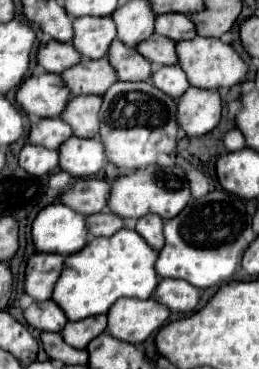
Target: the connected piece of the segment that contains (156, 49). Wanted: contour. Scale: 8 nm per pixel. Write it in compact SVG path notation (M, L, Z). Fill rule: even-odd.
M149 36L147 40L143 40L143 44L139 44L139 48L135 48L143 58L151 60L151 64L175 64L177 62L177 54L175 54L175 42L163 36Z

